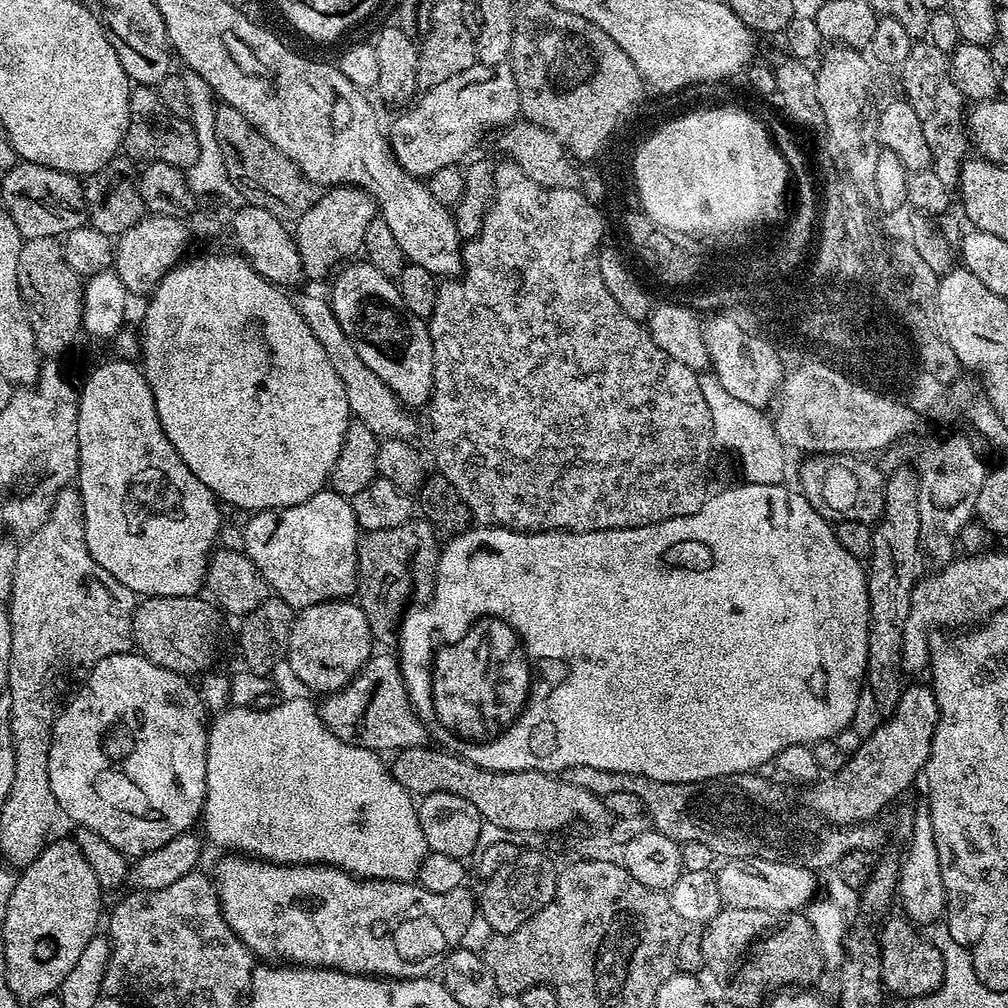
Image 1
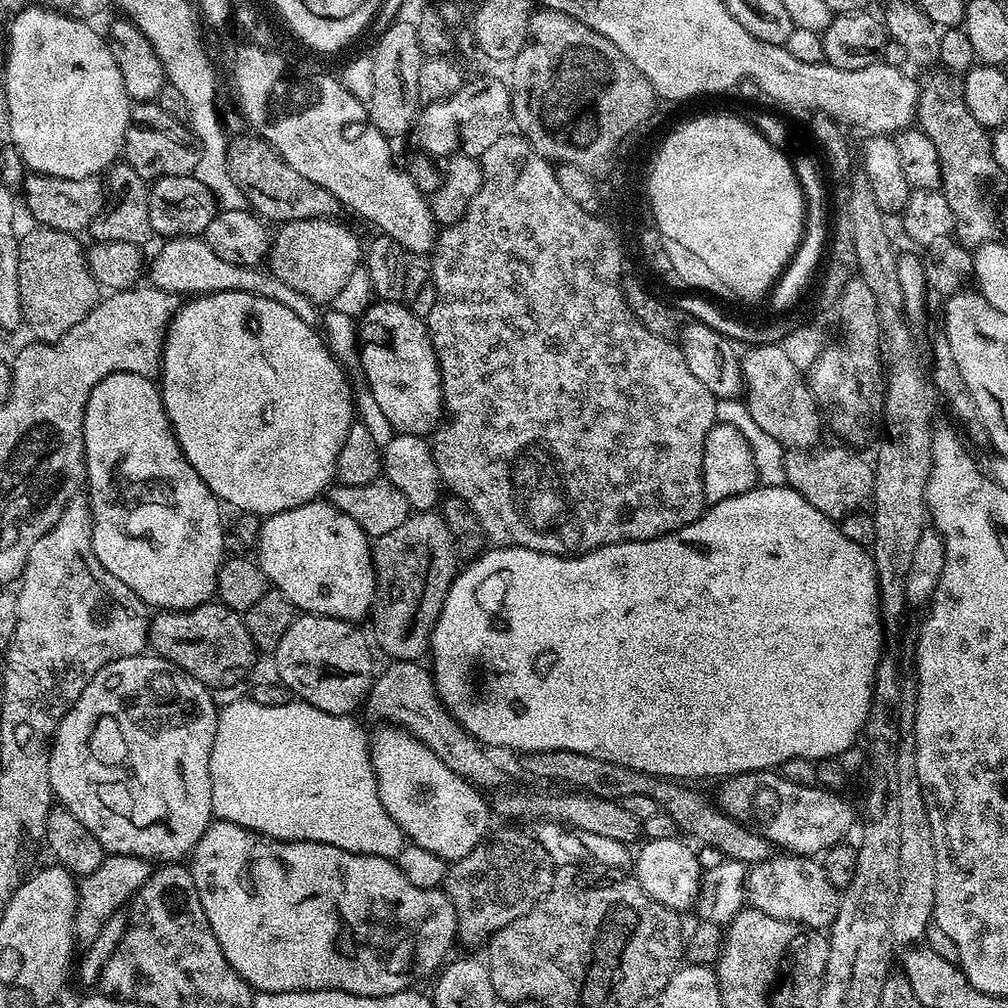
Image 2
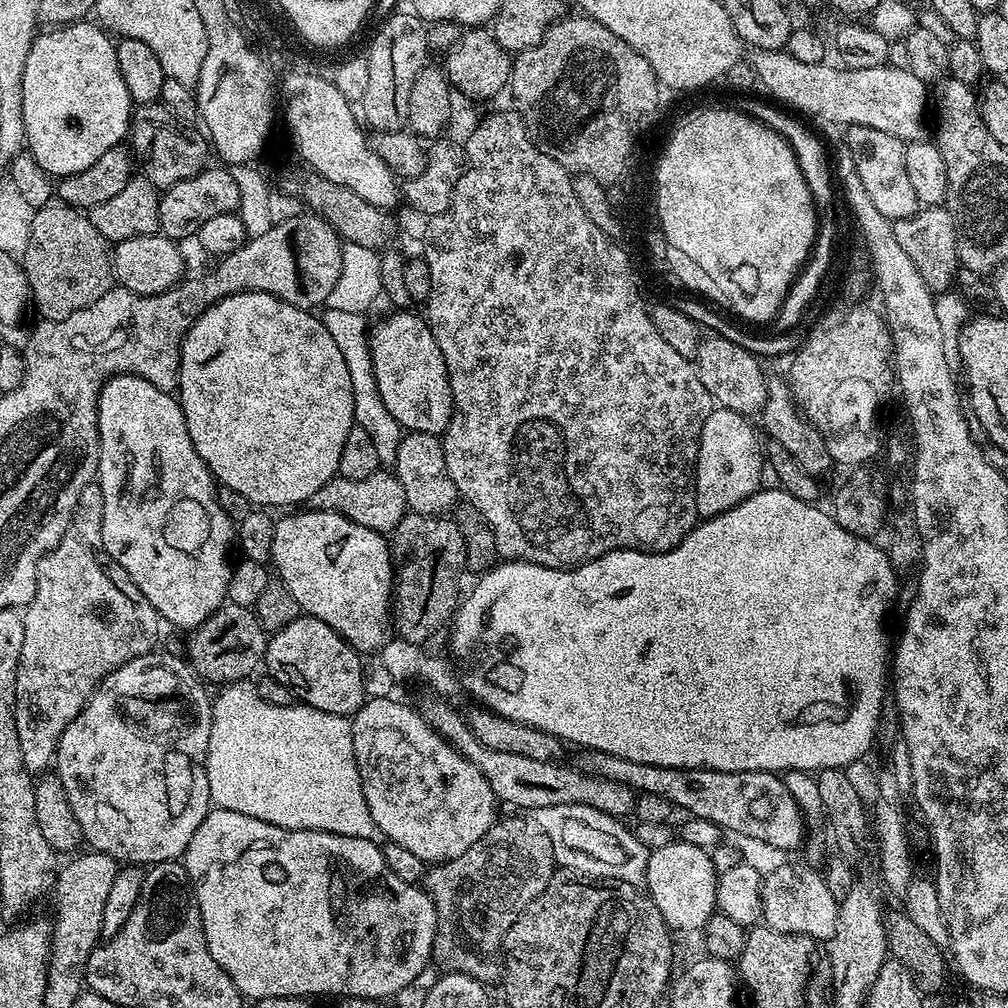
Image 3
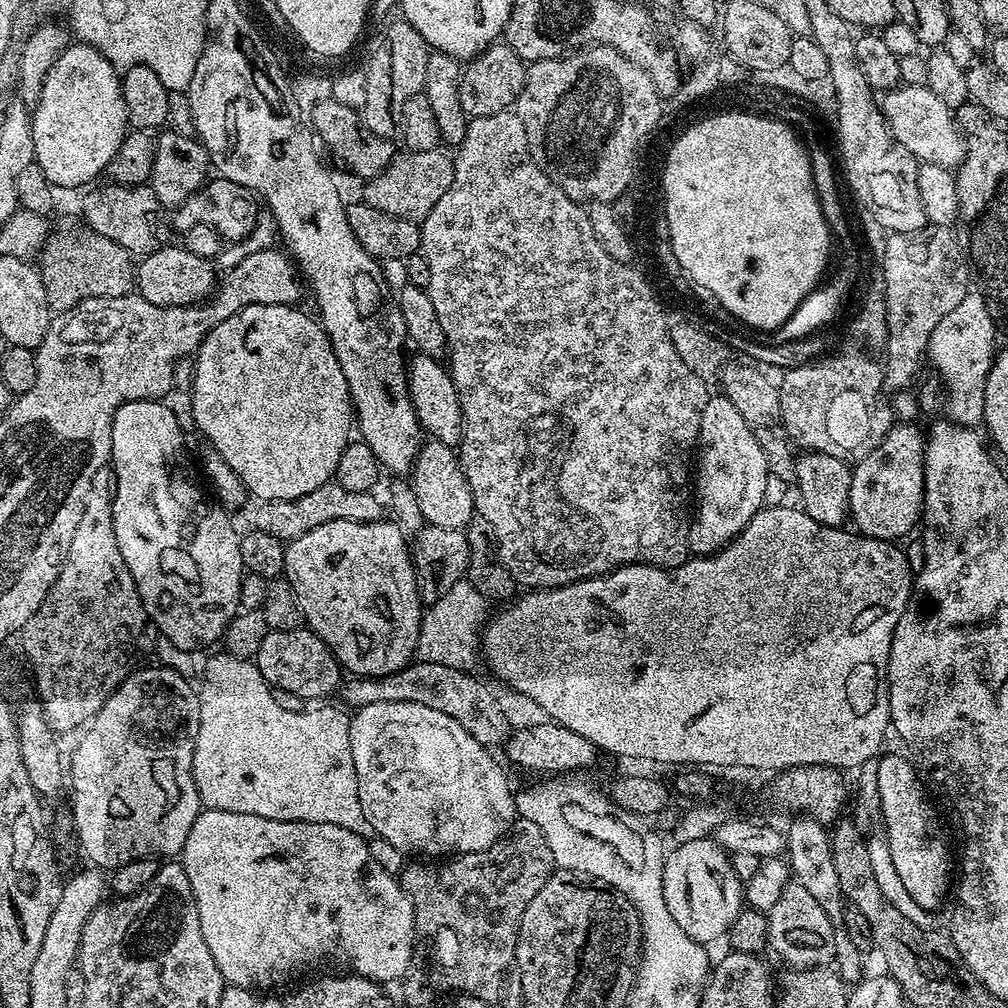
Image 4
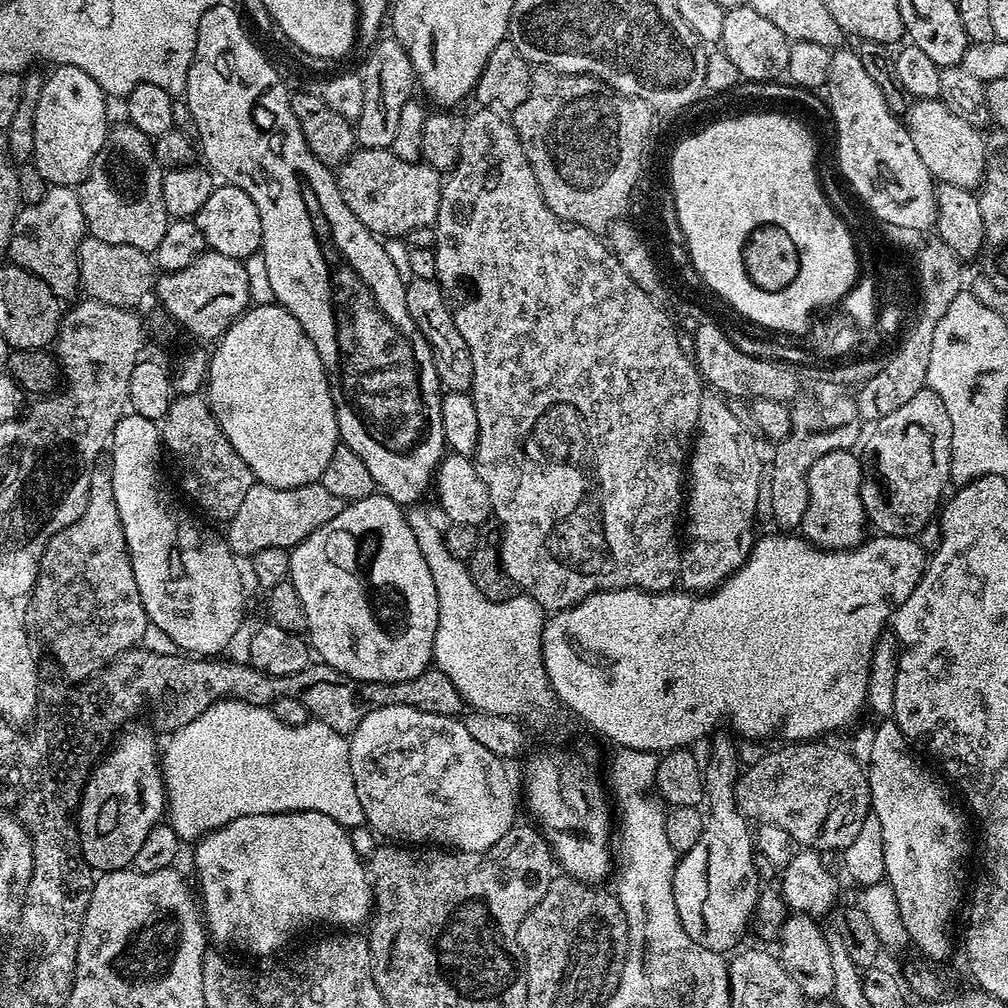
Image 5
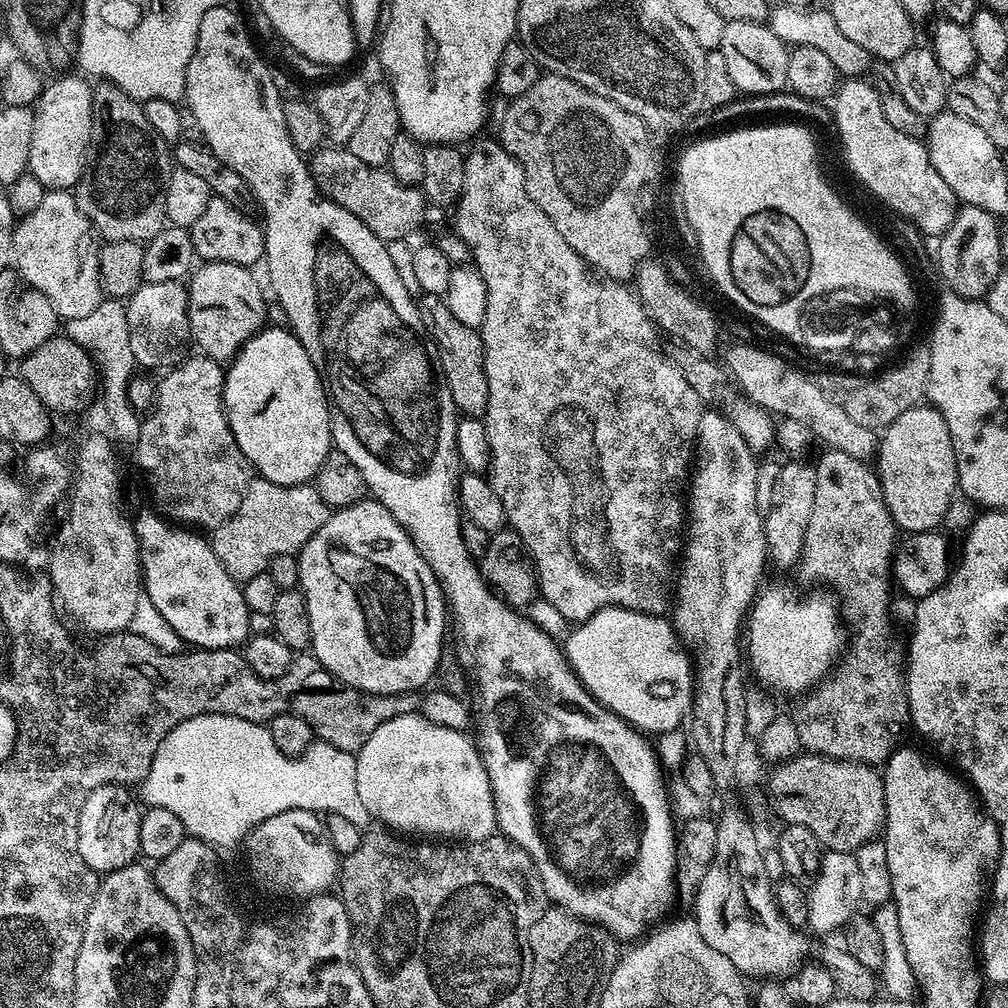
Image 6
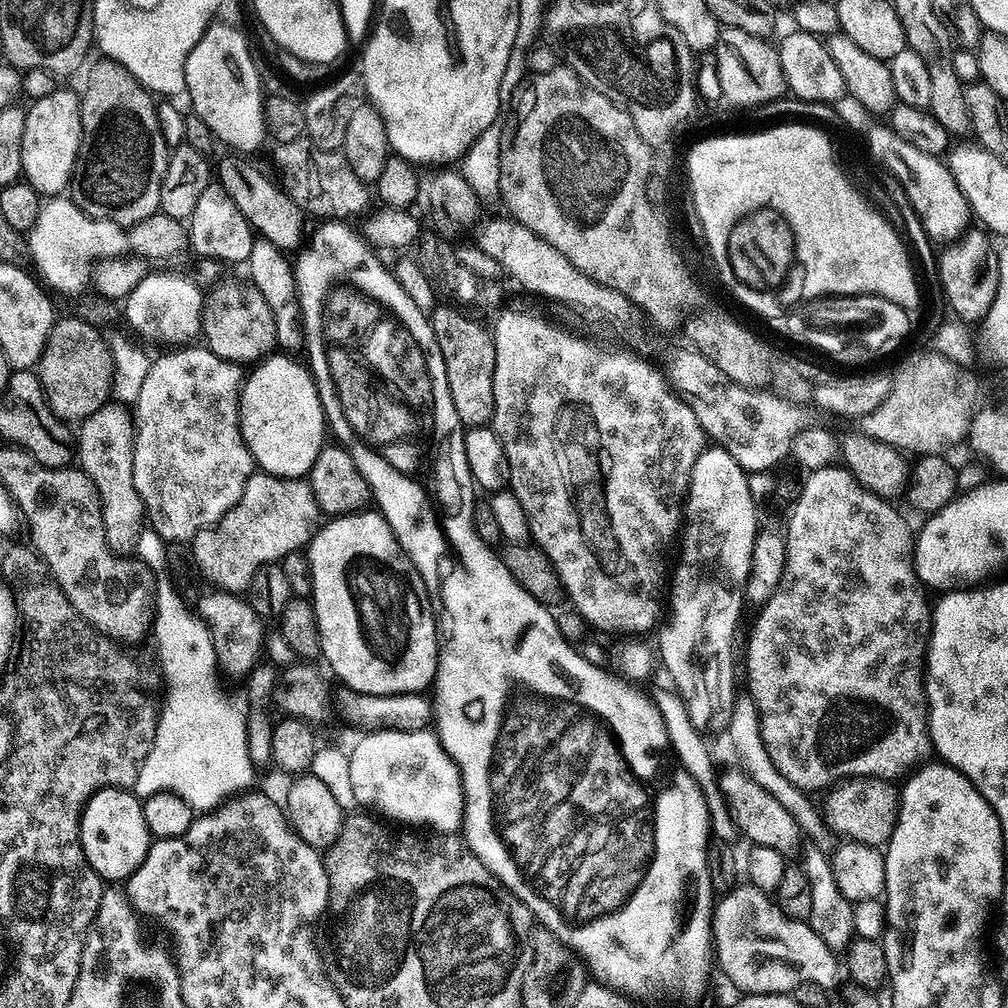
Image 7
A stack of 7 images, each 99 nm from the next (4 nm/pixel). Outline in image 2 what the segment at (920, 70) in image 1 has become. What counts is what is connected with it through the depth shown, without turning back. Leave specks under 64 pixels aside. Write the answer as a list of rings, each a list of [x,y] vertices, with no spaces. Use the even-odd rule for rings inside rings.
[[[928,70],[923,73],[924,77],[919,77],[918,83],[920,85],[920,93],[918,94],[918,102],[916,103],[916,120],[918,121],[918,127],[921,132],[925,132],[930,138],[930,142],[934,142],[935,148],[938,149],[938,162],[942,166],[942,178],[940,179],[940,188],[944,193],[946,202],[950,202],[950,210],[954,210],[954,218],[956,219],[956,226],[954,229],[955,235],[958,238],[959,243],[969,250],[975,250],[980,244],[990,243],[995,241],[1001,234],[1000,232],[1000,212],[996,207],[1000,204],[1000,179],[1002,179],[1002,173],[1000,166],[994,154],[992,153],[992,138],[989,129],[983,128],[977,120],[974,118],[974,114],[970,114],[970,110],[966,106],[964,101],[964,86],[963,83],[953,73],[947,70],[939,70],[940,72],[932,72],[936,70]]]

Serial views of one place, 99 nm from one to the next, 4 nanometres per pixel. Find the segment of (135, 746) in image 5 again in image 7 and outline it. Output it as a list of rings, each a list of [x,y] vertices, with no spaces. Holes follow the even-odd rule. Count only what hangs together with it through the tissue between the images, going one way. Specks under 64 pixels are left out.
[[[102,788],[84,807],[80,819],[80,841],[90,866],[105,882],[124,882],[142,866],[148,853],[150,833],[141,797],[122,788]]]

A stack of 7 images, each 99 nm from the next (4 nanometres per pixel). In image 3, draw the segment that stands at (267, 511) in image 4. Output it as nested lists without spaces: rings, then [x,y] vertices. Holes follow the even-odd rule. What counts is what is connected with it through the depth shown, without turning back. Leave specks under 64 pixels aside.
[[[392,470],[375,472],[370,478],[342,478],[337,474],[322,486],[322,490],[315,492],[310,504],[313,509],[342,514],[350,522],[358,522],[358,526],[366,526],[381,534],[391,534],[410,511],[402,482],[398,482]]]

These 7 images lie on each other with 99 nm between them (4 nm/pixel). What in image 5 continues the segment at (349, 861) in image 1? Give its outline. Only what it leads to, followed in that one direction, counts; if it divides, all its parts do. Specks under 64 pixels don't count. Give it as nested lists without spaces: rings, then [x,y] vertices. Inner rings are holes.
[[[218,700],[211,704],[203,716],[194,718],[190,723],[183,724],[181,728],[171,733],[172,741],[162,748],[162,771],[164,774],[164,791],[166,793],[166,812],[170,817],[172,829],[180,836],[181,841],[195,842],[215,828],[221,828],[230,823],[234,818],[242,818],[250,814],[270,814],[271,812],[317,812],[334,818],[344,828],[349,830],[361,827],[365,823],[362,802],[358,802],[358,790],[354,786],[354,774],[344,776],[344,756],[348,753],[348,740],[345,733],[336,732],[328,724],[312,718],[302,726],[290,726],[278,722],[274,718],[271,707],[263,704],[247,704],[245,700]]]

